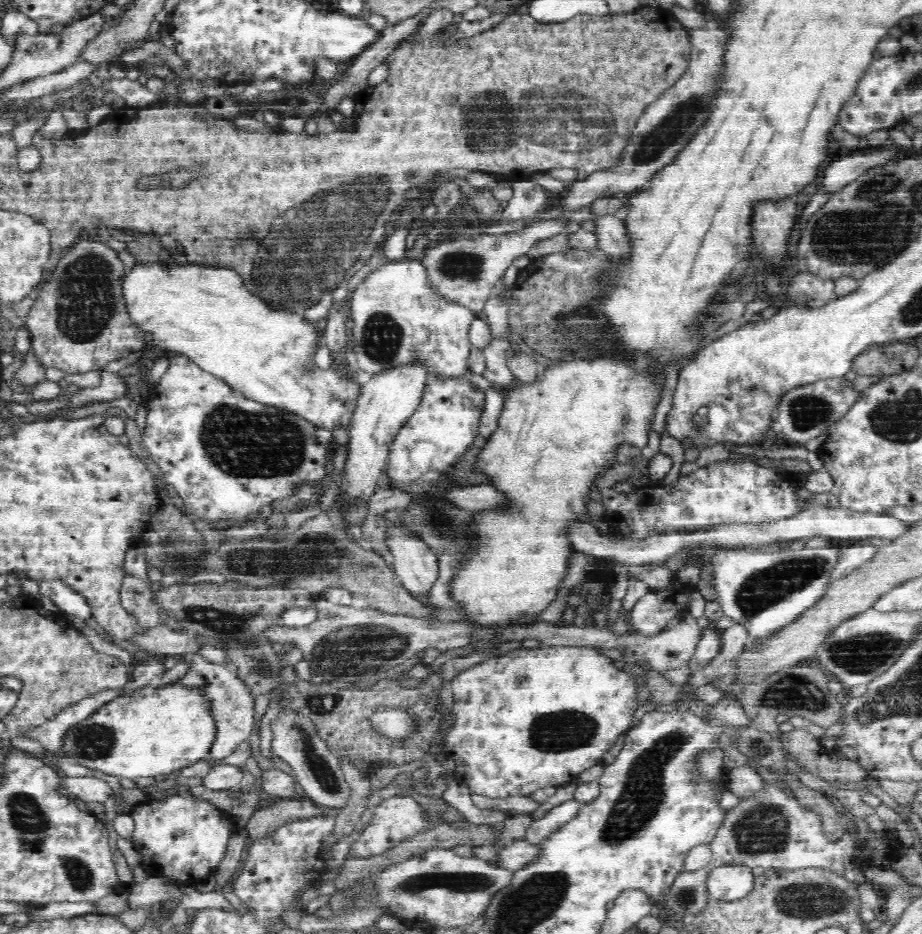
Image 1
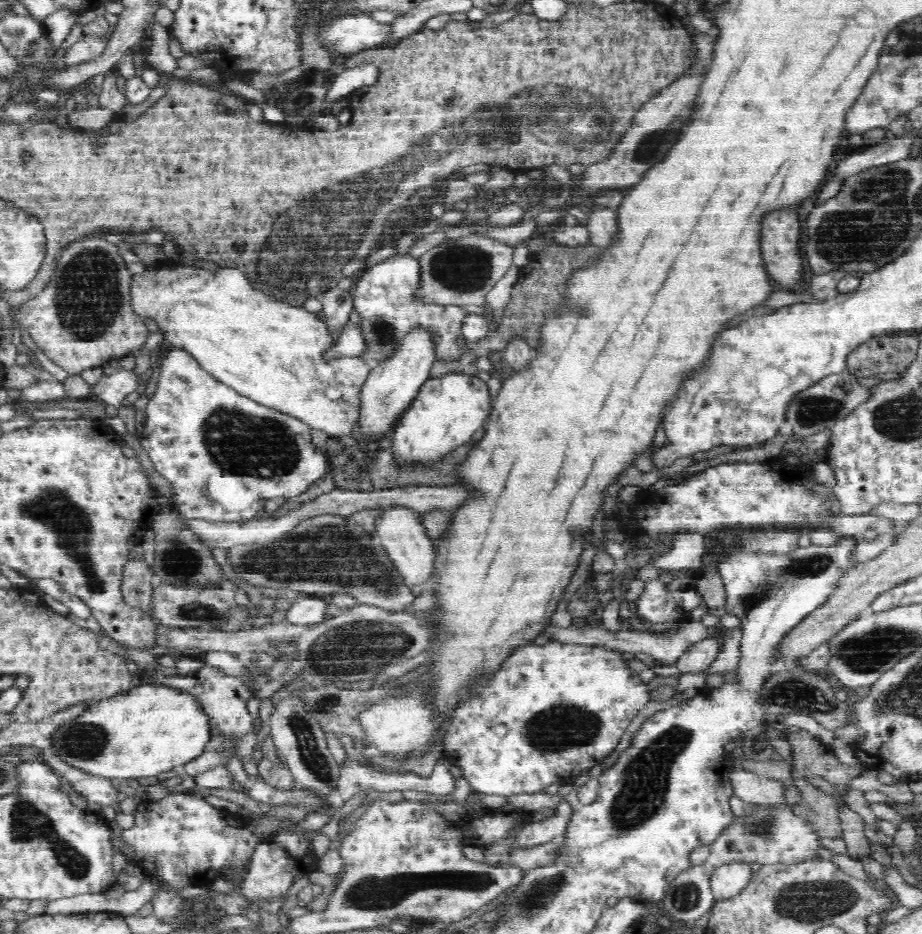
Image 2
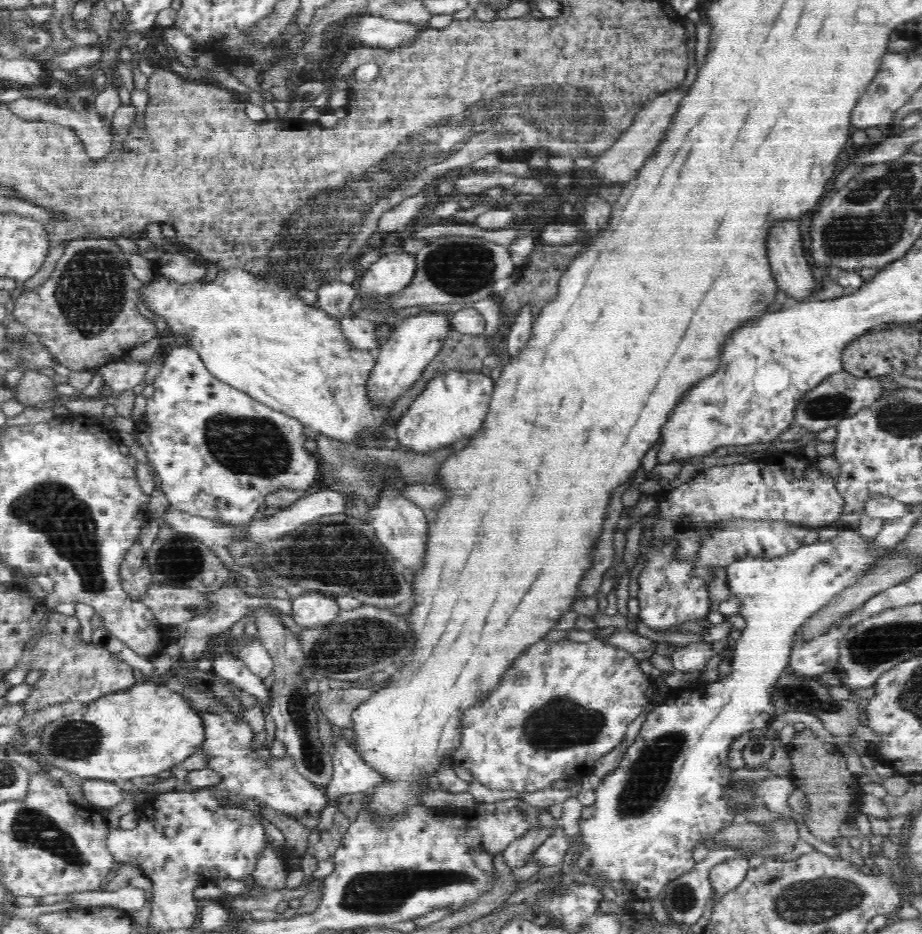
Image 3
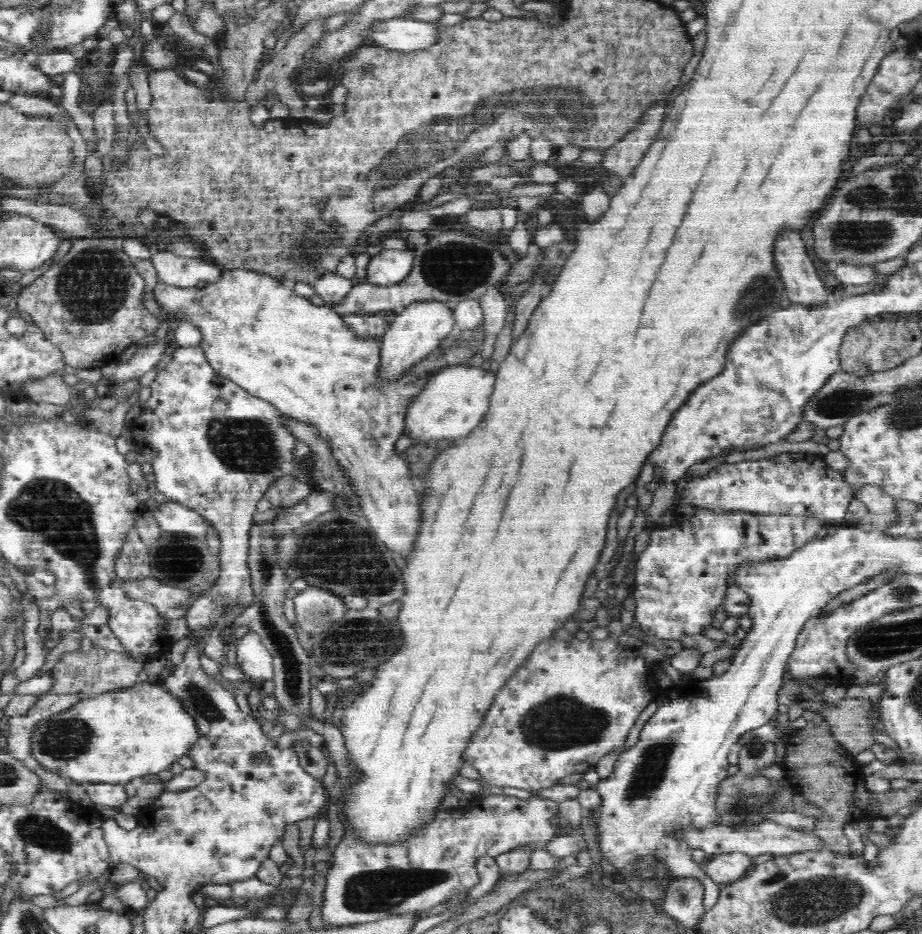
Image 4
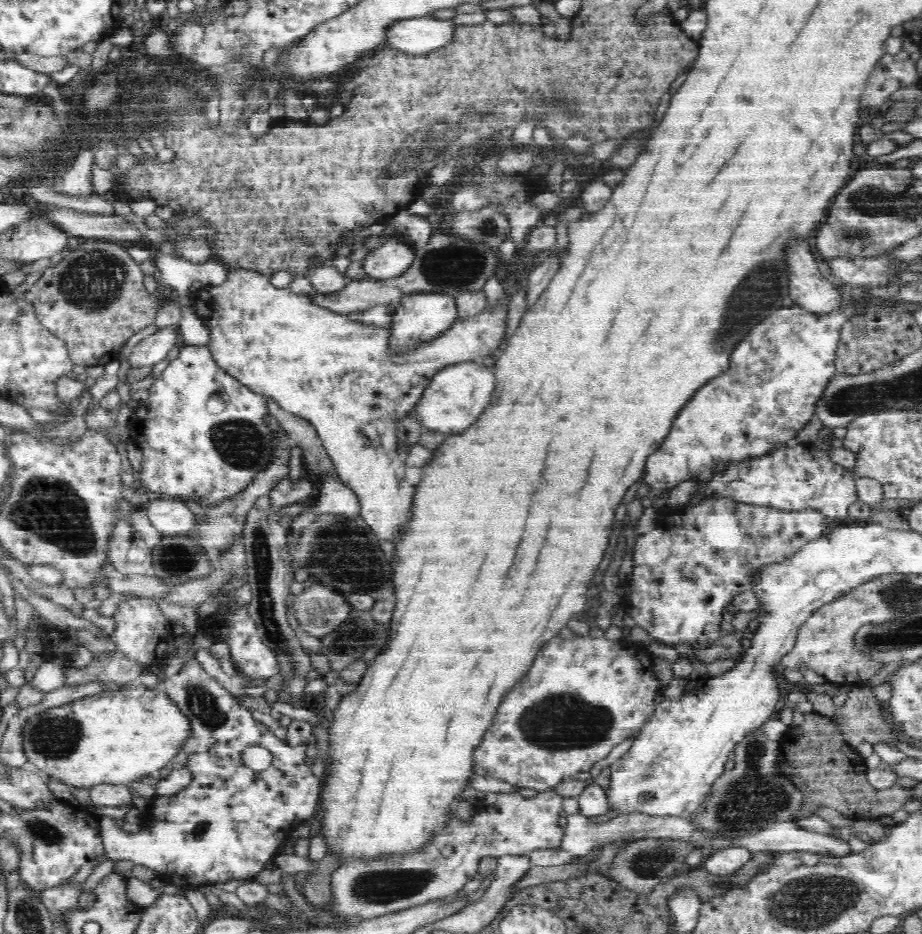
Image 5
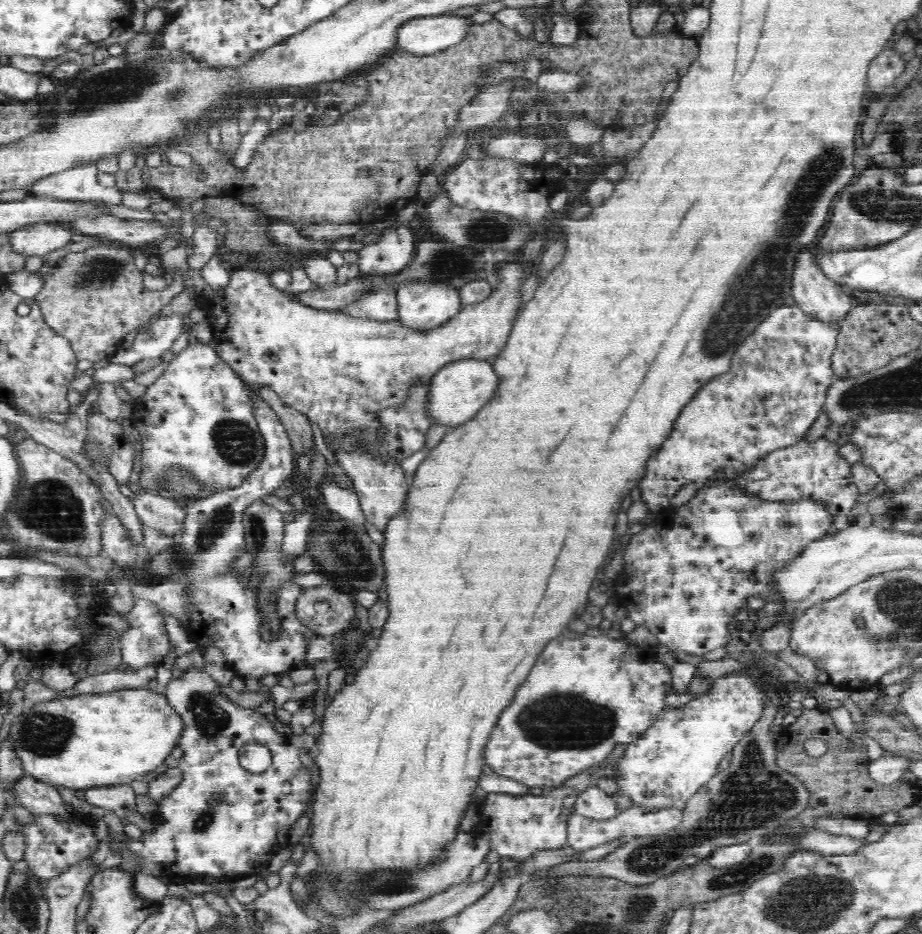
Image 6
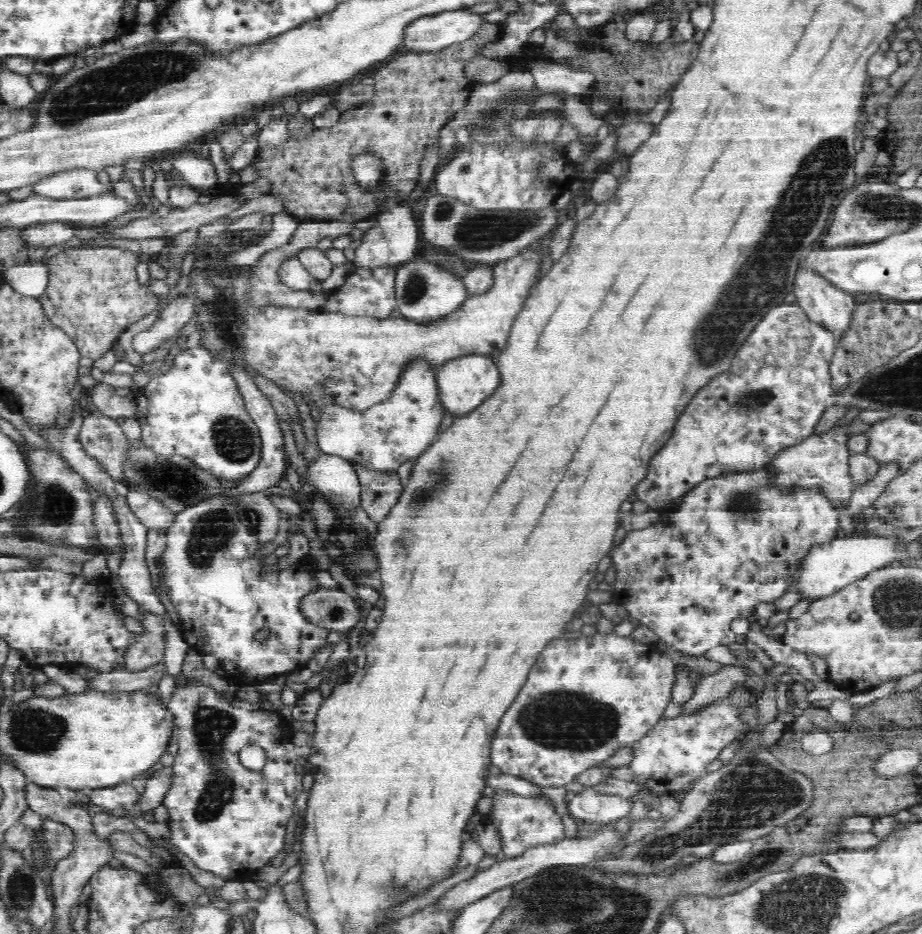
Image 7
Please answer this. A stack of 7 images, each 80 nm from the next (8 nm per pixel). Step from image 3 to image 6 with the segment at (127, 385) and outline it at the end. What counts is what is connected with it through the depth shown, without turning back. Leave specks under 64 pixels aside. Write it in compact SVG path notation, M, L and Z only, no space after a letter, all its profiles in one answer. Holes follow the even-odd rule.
M182 315L156 317L147 332L138 334L129 349L118 349L110 361L130 366L140 360L160 358L164 352L171 350L172 344L178 340L185 327Z

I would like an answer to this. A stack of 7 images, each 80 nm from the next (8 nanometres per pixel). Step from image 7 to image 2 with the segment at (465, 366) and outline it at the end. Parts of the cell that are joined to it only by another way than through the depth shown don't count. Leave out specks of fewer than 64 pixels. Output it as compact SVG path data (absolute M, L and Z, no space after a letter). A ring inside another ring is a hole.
M453 371L440 378L428 379L421 387L414 403L409 406L409 410L398 420L392 446L390 446L394 461L400 467L416 466L421 463L422 465L434 465L441 462L451 451L456 450L462 444L466 444L478 428L485 426L492 408L488 385L474 375L466 376L464 373Z

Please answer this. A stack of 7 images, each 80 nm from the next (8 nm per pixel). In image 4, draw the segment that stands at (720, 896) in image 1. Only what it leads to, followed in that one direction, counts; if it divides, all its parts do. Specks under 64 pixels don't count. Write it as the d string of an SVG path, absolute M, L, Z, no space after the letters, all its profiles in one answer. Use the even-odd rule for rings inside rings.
M728 852L714 855L704 866L706 875L714 884L736 883L743 879L752 866L752 856L744 852Z

